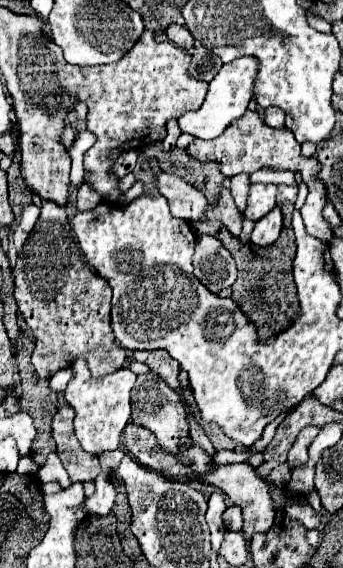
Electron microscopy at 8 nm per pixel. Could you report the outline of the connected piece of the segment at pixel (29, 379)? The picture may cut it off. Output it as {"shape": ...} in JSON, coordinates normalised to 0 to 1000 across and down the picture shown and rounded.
{"shape":[[[58,592],[52,602],[47,602],[47,644],[52,644],[52,655],[58,655],[58,665],[64,665],[64,697],[58,697],[58,718],[64,725],[87,729],[99,736],[99,746],[105,746],[105,771],[93,778],[93,792],[87,792],[87,803],[105,810],[105,813],[134,813],[134,803],[146,796],[163,796],[163,778],[152,771],[152,732],[169,725],[169,697],[140,683],[140,669],[128,665],[105,665],[105,655],[99,655],[99,644],[87,641],[87,627],[99,620],[99,602],[82,595],[82,592]]]}

